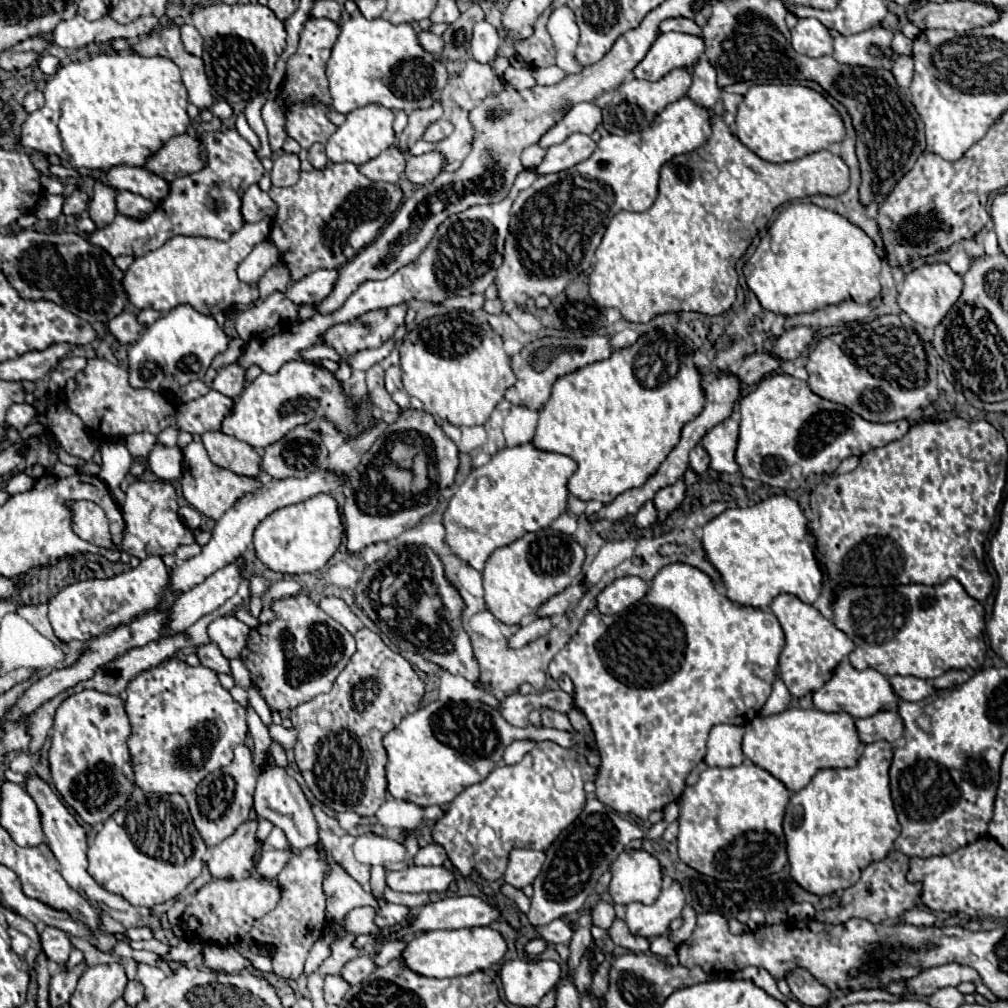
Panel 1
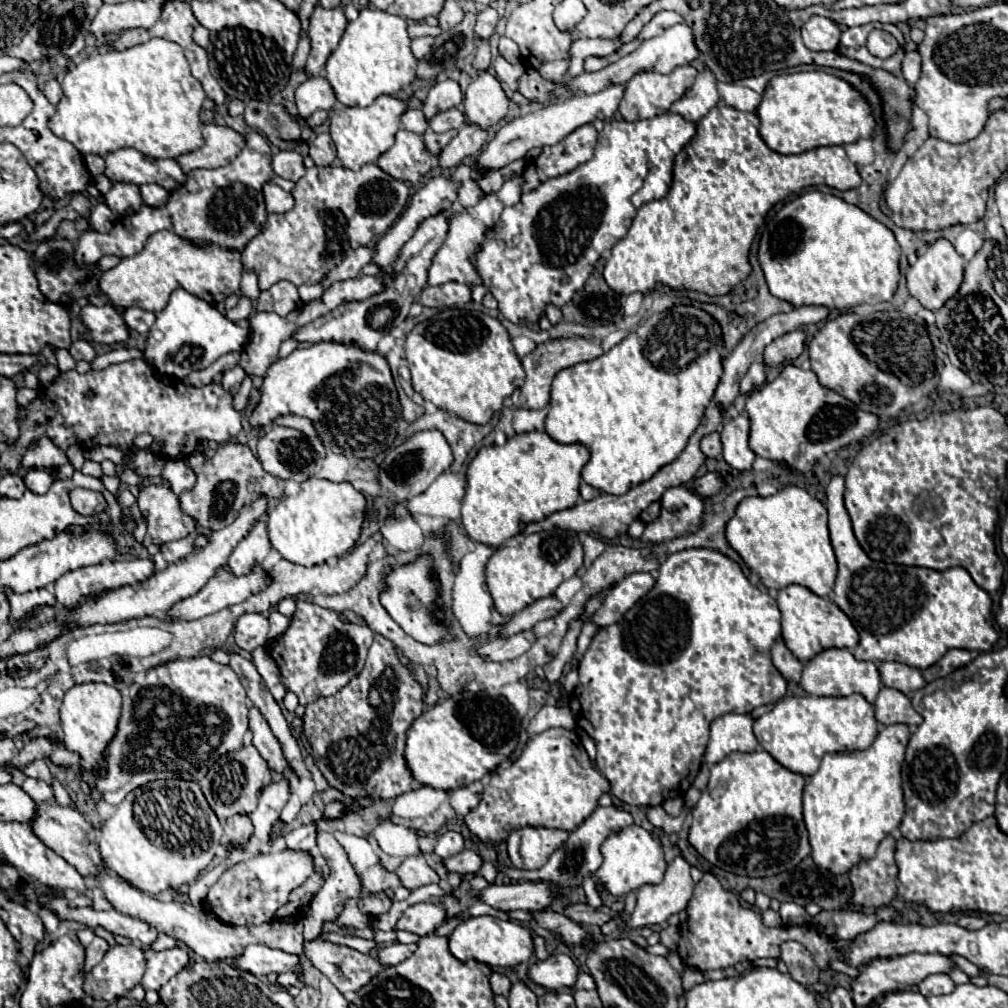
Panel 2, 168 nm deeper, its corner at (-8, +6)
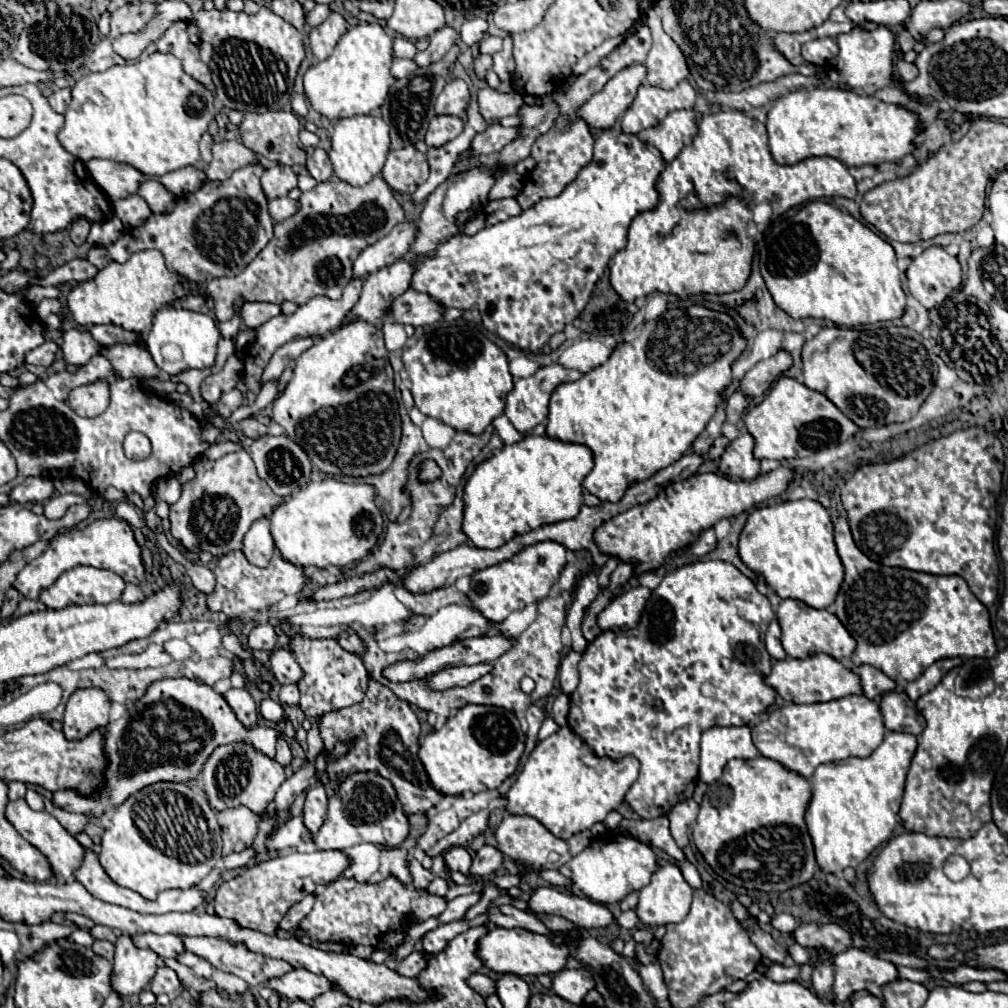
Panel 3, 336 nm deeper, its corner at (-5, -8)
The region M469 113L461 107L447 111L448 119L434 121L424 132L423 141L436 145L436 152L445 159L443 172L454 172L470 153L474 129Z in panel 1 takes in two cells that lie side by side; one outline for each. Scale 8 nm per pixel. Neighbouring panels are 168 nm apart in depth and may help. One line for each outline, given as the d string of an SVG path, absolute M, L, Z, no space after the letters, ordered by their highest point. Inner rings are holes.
M458 106L447 111L448 119L454 127L453 133L443 141L435 143L436 152L445 159L443 172L456 171L471 151L474 129L468 114L467 111Z
M438 119L434 121L424 132L423 141L429 141L430 143L438 143L443 141L450 134L453 133L454 127L449 119Z

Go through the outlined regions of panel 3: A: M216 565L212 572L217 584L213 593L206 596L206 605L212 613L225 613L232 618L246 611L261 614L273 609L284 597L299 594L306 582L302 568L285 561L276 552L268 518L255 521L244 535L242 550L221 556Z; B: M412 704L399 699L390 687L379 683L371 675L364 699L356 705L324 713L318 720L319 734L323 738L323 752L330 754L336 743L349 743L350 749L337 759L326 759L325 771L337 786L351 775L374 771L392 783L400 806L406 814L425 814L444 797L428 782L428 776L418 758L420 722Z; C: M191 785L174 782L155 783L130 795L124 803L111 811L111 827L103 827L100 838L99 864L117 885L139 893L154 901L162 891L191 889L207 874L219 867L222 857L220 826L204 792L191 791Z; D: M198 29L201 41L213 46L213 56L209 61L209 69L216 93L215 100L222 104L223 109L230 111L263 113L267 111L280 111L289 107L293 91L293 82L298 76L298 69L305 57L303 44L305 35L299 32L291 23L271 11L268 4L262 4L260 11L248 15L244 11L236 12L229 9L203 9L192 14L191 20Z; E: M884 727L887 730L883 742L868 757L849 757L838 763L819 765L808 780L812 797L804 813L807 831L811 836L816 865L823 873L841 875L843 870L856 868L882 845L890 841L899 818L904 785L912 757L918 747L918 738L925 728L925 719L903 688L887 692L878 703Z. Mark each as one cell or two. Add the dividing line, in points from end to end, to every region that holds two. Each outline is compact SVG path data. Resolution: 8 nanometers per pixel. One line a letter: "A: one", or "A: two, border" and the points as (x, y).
A: two, border (242, 550), (242, 554), (250, 562), (262, 567), (267, 565), (275, 551)
B: one
C: one
D: one
E: two, border (887, 731), (910, 732), (916, 737)

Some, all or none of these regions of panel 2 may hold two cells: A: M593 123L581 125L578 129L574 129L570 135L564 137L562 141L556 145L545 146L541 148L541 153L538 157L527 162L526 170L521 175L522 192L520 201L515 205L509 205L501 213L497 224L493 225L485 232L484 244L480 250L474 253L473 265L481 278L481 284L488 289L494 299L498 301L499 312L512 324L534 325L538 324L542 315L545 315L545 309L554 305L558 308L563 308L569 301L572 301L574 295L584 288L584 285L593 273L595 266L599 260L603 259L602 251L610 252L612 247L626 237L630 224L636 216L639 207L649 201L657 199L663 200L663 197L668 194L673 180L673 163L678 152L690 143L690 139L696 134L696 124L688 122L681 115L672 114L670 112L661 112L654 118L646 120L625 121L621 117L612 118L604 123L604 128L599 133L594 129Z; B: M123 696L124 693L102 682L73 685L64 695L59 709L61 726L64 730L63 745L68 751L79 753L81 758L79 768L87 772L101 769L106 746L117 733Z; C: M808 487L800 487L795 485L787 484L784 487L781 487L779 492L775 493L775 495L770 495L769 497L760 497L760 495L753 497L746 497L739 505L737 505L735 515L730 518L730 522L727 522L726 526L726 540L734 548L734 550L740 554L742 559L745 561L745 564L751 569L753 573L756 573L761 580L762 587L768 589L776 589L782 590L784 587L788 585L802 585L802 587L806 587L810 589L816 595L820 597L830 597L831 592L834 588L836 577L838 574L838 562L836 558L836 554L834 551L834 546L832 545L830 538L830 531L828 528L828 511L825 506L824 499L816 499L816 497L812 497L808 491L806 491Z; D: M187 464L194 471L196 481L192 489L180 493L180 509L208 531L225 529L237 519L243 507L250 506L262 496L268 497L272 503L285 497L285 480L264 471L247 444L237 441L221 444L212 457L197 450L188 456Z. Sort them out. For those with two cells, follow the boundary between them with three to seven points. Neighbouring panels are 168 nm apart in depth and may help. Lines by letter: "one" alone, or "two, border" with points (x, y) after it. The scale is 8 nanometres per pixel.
A: two, border (598, 133), (593, 154), (588, 160), (564, 174), (543, 180), (535, 188), (523, 192)
B: one
C: one
D: one

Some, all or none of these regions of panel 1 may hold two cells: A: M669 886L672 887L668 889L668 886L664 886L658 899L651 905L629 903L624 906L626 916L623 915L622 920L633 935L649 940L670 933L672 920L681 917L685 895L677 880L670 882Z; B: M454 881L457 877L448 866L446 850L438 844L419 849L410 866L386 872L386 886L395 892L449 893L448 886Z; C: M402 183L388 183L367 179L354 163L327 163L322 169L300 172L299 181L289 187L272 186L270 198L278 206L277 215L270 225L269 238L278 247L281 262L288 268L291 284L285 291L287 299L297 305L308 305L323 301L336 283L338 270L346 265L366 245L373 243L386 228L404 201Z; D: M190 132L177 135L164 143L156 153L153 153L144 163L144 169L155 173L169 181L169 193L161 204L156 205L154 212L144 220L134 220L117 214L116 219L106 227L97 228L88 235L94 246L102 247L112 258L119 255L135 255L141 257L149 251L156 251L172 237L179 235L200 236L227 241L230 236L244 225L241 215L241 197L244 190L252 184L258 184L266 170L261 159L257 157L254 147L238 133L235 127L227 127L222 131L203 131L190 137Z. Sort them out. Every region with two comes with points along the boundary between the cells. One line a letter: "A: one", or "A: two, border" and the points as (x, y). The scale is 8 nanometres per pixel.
A: one
B: two, border (412, 864), (430, 865), (447, 865)
C: two, border (337, 270), (334, 268), (318, 268), (304, 277), (291, 282)
D: two, border (197, 136), (203, 147), (204, 164), (195, 172), (177, 176), (169, 182)

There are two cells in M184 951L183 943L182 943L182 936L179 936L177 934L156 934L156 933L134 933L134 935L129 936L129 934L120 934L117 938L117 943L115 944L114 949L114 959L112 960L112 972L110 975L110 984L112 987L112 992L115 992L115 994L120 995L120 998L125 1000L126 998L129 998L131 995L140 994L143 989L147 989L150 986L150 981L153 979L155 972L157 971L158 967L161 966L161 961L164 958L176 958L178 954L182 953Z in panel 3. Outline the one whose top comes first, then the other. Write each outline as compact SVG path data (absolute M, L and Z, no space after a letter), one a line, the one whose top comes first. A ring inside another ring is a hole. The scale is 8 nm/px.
M134 933L131 935L132 943L139 949L154 951L157 956L176 958L184 951L182 936L177 934Z
M129 934L118 935L110 975L112 992L123 1000L140 994L149 988L161 961L154 951L135 947Z

